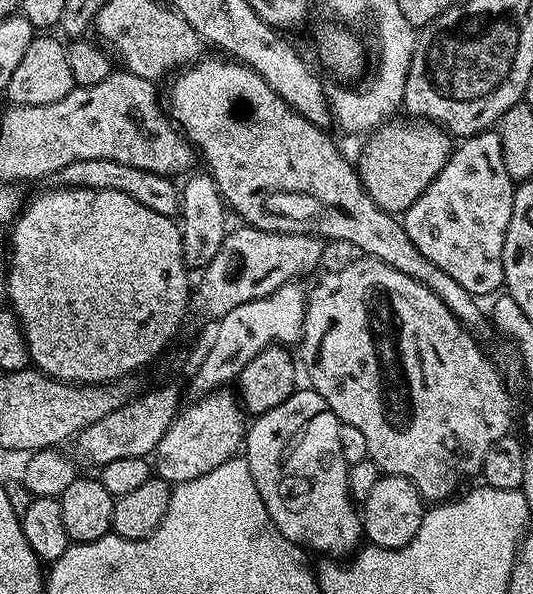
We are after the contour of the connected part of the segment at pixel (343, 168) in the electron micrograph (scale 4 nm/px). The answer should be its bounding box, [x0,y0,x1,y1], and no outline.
[169,54,493,338]

